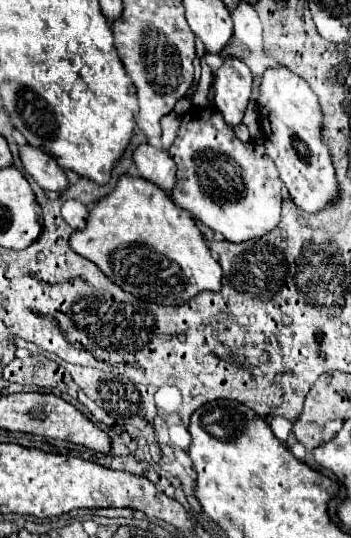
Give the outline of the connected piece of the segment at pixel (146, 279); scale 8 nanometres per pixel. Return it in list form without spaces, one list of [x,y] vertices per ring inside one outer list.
[[[122,174],[116,182],[116,188],[88,208],[84,228],[74,230],[68,244],[74,252],[94,262],[122,290],[146,302],[176,306],[188,302],[202,290],[220,290],[222,268],[214,260],[194,218],[182,208],[178,208],[162,188],[140,176]]]

